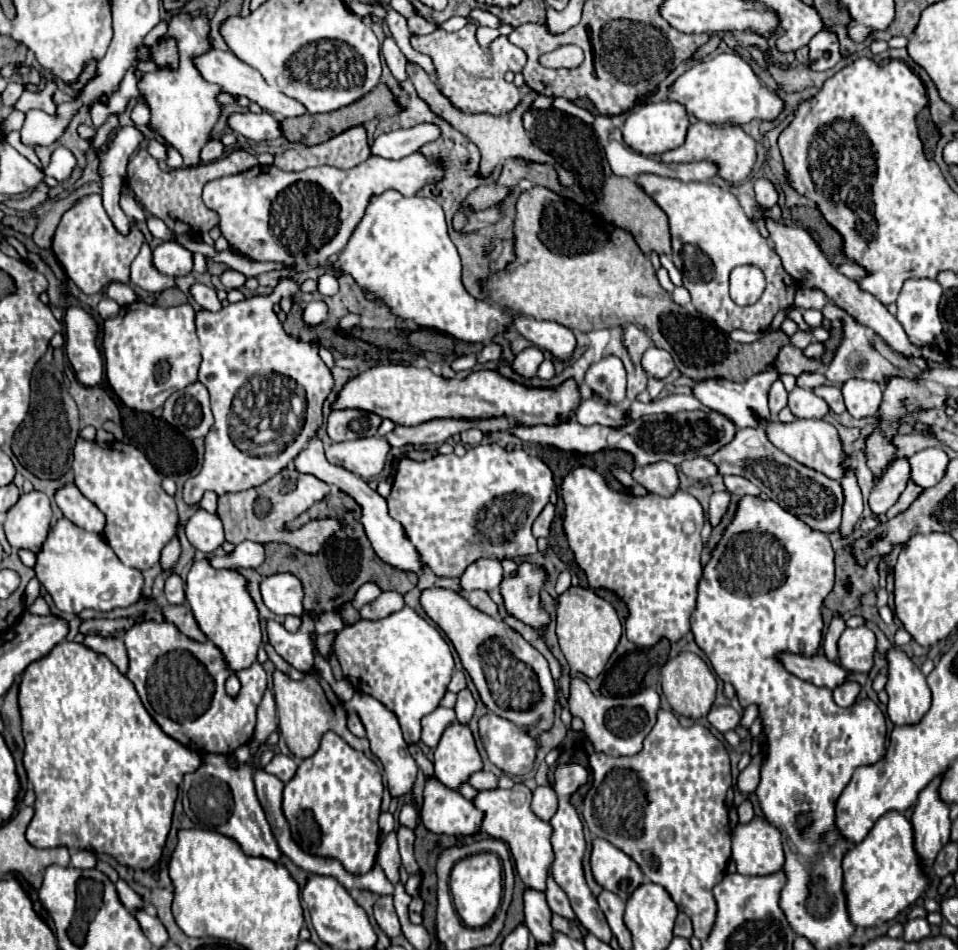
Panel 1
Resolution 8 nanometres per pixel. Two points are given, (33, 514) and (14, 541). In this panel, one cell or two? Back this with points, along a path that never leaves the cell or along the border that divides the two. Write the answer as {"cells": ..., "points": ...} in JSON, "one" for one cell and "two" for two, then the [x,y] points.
{"cells":"one","points":[[17,539]]}

